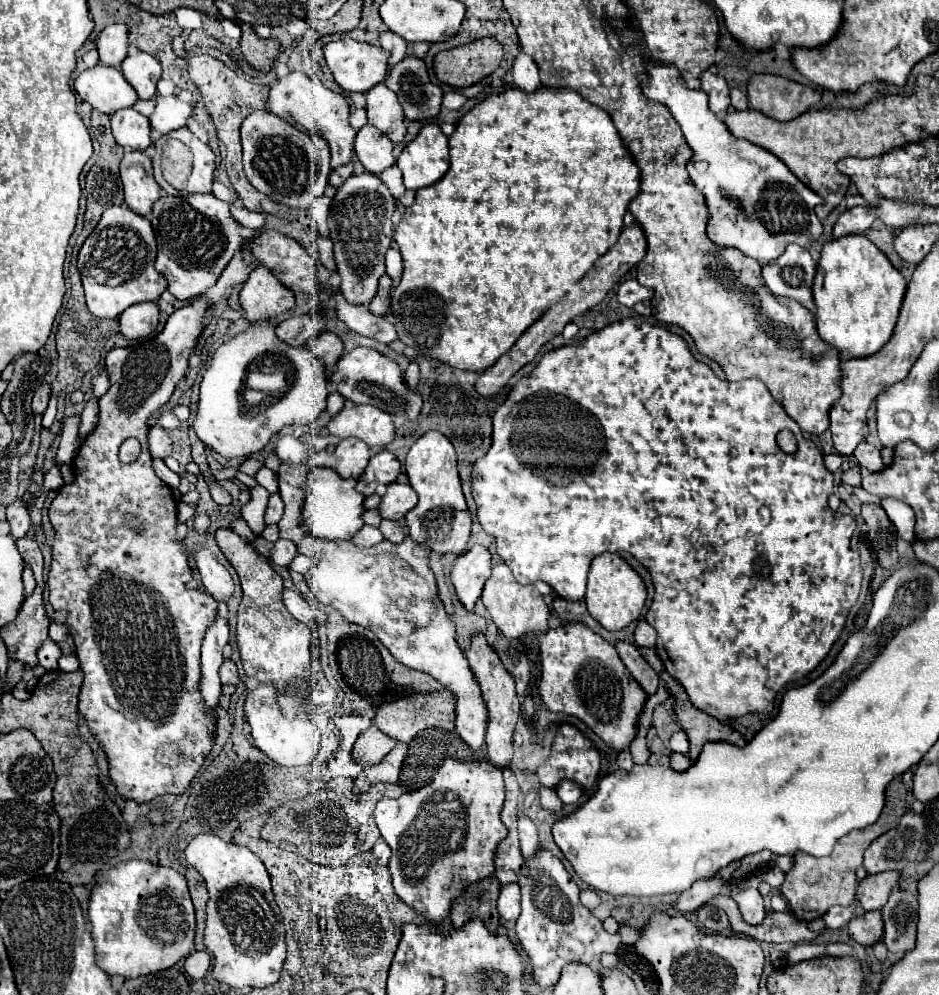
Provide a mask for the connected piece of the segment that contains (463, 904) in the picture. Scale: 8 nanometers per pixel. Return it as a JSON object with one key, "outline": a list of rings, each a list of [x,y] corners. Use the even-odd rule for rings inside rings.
{"outline":[[[494,876],[468,886],[464,894],[458,898],[458,902],[454,902],[452,906],[452,914],[450,914],[452,924],[460,928],[470,920],[482,920],[492,934],[498,934],[500,916],[496,910],[496,900],[498,900],[500,888],[502,884]]]}

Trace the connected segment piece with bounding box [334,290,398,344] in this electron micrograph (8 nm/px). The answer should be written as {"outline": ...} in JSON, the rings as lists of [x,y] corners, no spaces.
{"outline":[[[334,290],[334,300],[336,300],[336,314],[338,318],[354,332],[374,338],[378,342],[390,344],[394,342],[396,330],[390,322],[386,322],[382,316],[374,316],[366,304],[350,304],[346,298],[340,294],[340,290]]]}

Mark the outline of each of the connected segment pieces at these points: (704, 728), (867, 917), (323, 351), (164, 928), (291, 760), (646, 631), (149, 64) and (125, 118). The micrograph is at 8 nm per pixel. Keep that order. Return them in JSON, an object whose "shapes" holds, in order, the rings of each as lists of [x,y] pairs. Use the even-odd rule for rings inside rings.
{"shapes":[[[[662,672],[660,678],[662,678],[662,684],[668,686],[672,698],[674,698],[672,710],[674,710],[682,730],[690,738],[690,758],[692,758],[692,762],[696,762],[696,758],[700,756],[700,750],[706,742],[730,742],[730,744],[740,746],[740,748],[746,744],[746,740],[736,730],[732,730],[730,726],[718,722],[716,718],[700,712],[690,702],[682,684],[678,684],[674,678],[670,678],[668,672]]],[[[878,910],[866,912],[862,916],[854,916],[848,922],[848,934],[854,942],[870,946],[878,942],[884,934],[884,924],[882,924],[882,914]]],[[[322,332],[322,334],[318,334],[316,338],[312,338],[312,340],[308,342],[308,348],[312,350],[312,354],[314,354],[318,360],[322,360],[322,364],[324,364],[326,368],[334,366],[336,360],[338,360],[338,358],[342,356],[342,352],[344,352],[342,340],[340,340],[336,334],[332,334],[332,332]]],[[[146,860],[122,862],[98,878],[88,902],[88,922],[96,944],[96,964],[108,976],[156,974],[194,950],[196,918],[184,876]]],[[[266,682],[266,684],[260,684],[256,690],[252,690],[244,702],[244,714],[252,728],[252,738],[254,738],[256,748],[260,748],[276,764],[292,768],[292,766],[306,764],[308,760],[312,760],[316,756],[318,744],[320,744],[318,728],[310,722],[310,718],[306,714],[298,714],[296,720],[286,720],[282,716],[282,712],[278,710],[274,684]]],[[[640,620],[634,640],[638,646],[654,646],[656,644],[656,630],[646,620]]],[[[140,52],[136,56],[128,56],[122,62],[122,74],[132,84],[132,88],[136,88],[138,98],[148,100],[156,94],[156,82],[160,80],[162,66],[154,56]]],[[[134,108],[118,110],[110,116],[110,120],[112,120],[112,134],[120,146],[132,150],[146,150],[152,144],[150,122]]]]}

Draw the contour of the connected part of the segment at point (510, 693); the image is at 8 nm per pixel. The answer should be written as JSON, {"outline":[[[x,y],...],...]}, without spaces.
{"outline":[[[476,634],[472,640],[472,646],[466,654],[472,674],[482,690],[482,698],[488,708],[488,728],[486,728],[486,752],[490,758],[508,758],[512,756],[512,734],[516,720],[520,716],[520,702],[514,690],[514,678],[502,668],[502,662],[498,660],[496,652],[488,646],[484,634]]]}

